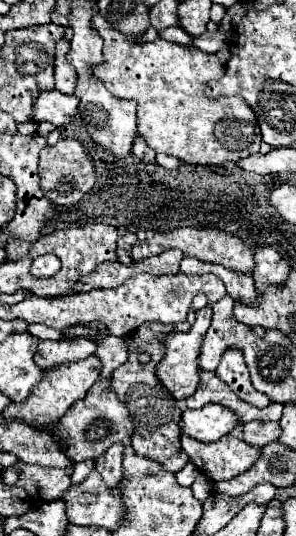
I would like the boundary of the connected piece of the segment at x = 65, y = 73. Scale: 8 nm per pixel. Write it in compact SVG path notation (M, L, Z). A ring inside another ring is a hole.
M66 38L56 42L56 58L54 58L54 76L56 88L64 94L74 94L76 86L76 70L72 64L66 62L66 52L70 50L70 42Z

